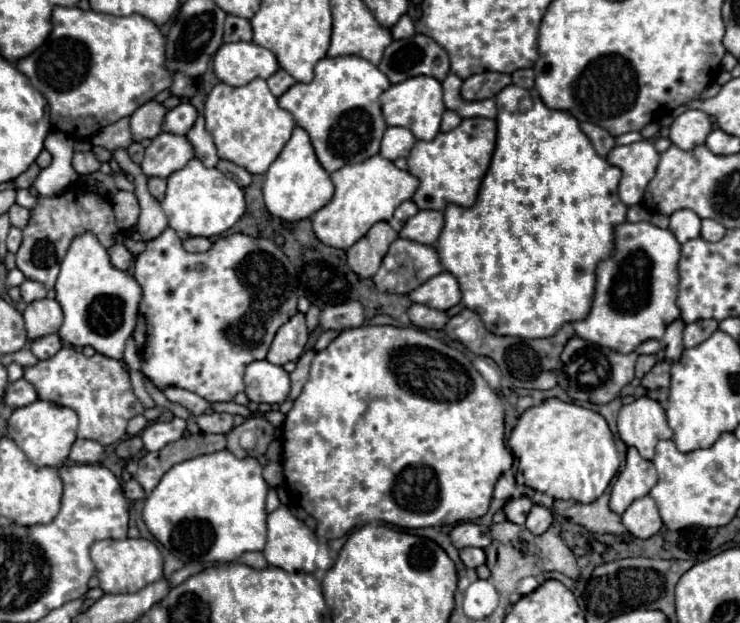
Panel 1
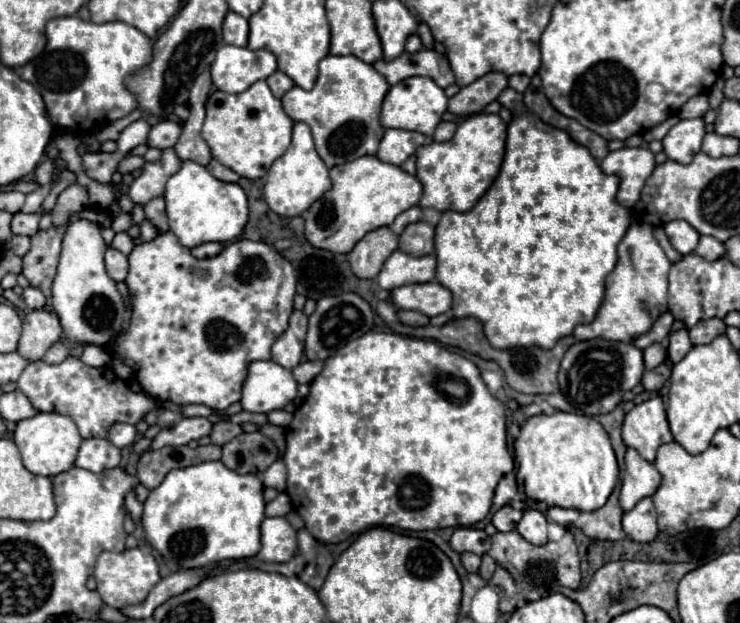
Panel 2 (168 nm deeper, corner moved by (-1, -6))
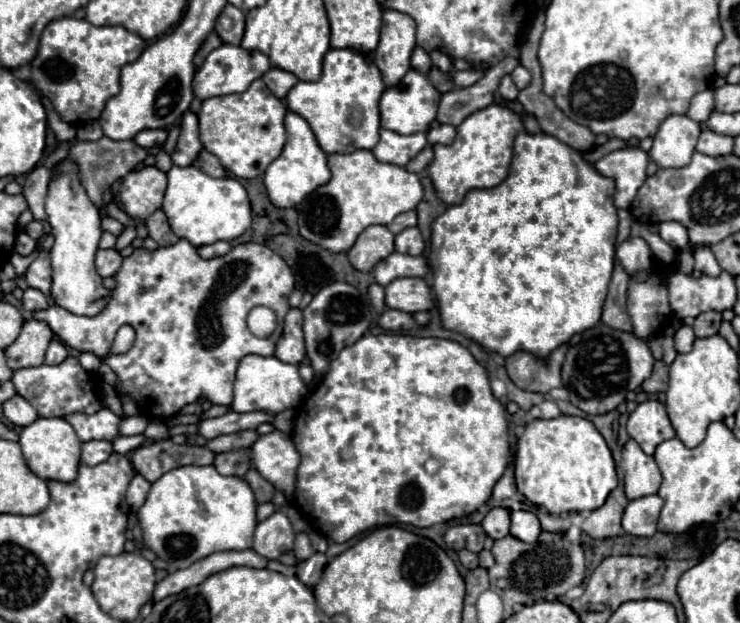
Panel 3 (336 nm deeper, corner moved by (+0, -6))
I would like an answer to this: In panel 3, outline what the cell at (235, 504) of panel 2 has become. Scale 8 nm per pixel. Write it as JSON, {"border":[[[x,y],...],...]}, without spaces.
{"border":[[[187,465],[187,467],[179,467],[179,469],[165,473],[161,479],[157,479],[151,485],[143,507],[137,511],[137,517],[139,517],[139,525],[143,529],[145,545],[159,559],[167,561],[171,569],[185,569],[191,563],[195,563],[215,551],[251,549],[253,547],[253,531],[257,527],[255,509],[257,509],[255,493],[245,479],[225,477],[213,465],[209,465],[209,467]]]}

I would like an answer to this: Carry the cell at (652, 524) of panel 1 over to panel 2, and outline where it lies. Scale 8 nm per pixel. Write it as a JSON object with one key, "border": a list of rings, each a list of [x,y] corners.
{"border":[[[646,497],[632,511],[624,513],[622,527],[626,535],[634,541],[640,541],[640,543],[654,541],[658,535],[658,525],[656,525],[656,509],[652,499]]]}

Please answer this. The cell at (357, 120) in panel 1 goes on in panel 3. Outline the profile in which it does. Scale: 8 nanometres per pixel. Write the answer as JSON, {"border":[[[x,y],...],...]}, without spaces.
{"border":[[[329,49],[323,59],[323,75],[319,81],[299,81],[287,95],[287,109],[301,115],[313,129],[319,147],[327,153],[351,153],[357,149],[373,149],[379,141],[379,99],[385,83],[375,63],[351,49]]]}

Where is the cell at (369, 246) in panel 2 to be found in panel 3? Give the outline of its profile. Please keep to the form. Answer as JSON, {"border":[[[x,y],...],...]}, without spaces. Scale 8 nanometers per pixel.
{"border":[[[385,225],[367,227],[355,245],[349,249],[347,259],[357,271],[373,271],[377,263],[395,251],[395,235]]]}

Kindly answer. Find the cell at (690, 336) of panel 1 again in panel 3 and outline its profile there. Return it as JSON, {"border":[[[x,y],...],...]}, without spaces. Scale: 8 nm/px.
{"border":[[[709,311],[709,313],[703,313],[695,319],[693,331],[697,337],[711,337],[719,331],[719,325],[721,325],[721,313]]]}

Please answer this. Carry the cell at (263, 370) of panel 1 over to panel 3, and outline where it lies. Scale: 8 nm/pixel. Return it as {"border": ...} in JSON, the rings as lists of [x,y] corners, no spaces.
{"border":[[[247,355],[241,359],[237,367],[235,379],[235,399],[231,409],[237,413],[249,411],[265,411],[269,415],[277,415],[289,407],[297,407],[307,397],[307,387],[299,377],[297,365],[283,363],[275,357],[261,357],[261,355]]]}

